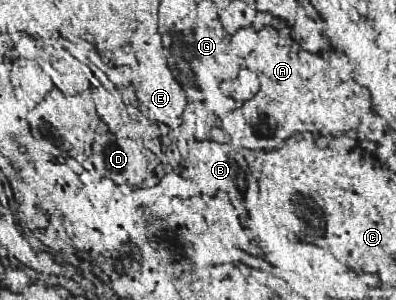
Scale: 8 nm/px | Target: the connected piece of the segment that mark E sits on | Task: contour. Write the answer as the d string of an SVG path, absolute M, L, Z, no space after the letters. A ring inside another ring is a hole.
M135 34L131 40L131 48L135 48L135 56L139 60L139 68L137 68L137 72L133 72L131 84L135 86L135 96L137 96L141 114L147 116L149 120L161 122L165 126L177 126L181 122L183 108L187 106L187 98L185 98L179 82L173 78L173 74L167 68L167 60L165 60L163 48L161 48L161 36L159 34L153 34L153 36Z

